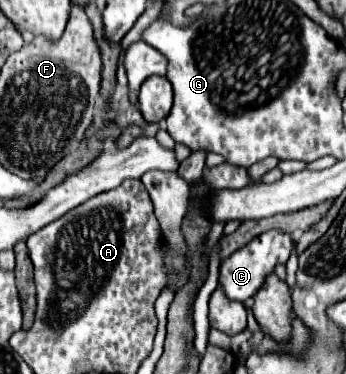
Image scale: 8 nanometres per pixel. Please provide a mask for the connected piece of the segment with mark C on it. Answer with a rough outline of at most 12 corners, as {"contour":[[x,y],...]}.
{"contour":[[270,230],[220,264],[230,300],[248,300],[286,264],[292,238]]}

